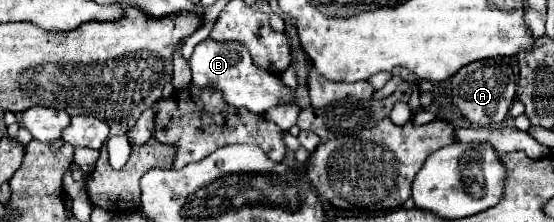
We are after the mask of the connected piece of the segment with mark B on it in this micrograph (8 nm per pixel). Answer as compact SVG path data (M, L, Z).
M204 39L196 45L192 57L190 57L190 69L192 69L192 83L200 89L216 89L222 91L224 101L232 107L244 107L252 113L264 113L270 107L276 107L278 103L290 103L294 99L294 93L272 73L264 71L262 67L256 67L252 63L250 51L240 43L220 43L214 39Z

